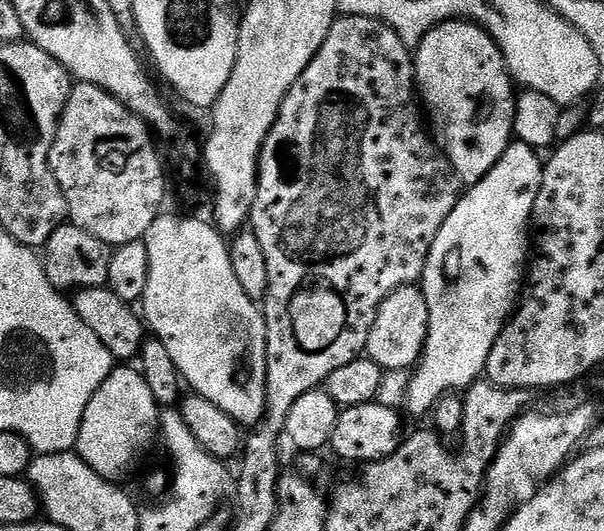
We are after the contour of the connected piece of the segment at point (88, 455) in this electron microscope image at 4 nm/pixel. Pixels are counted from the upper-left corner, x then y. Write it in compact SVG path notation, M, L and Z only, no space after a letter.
M129 364L118 365L99 384L99 392L91 396L91 404L83 412L75 453L101 478L121 480L117 478L131 473L137 461L152 448L153 441L158 441L158 413L151 384L147 384L140 369Z

